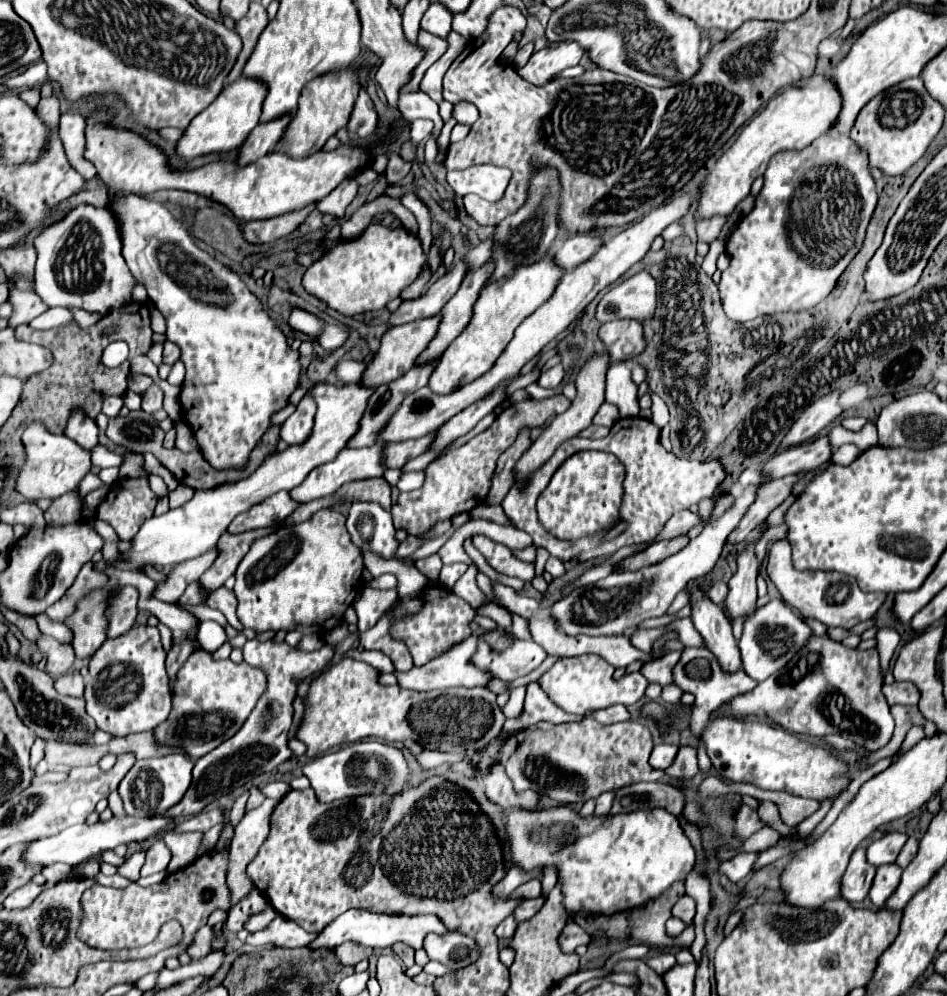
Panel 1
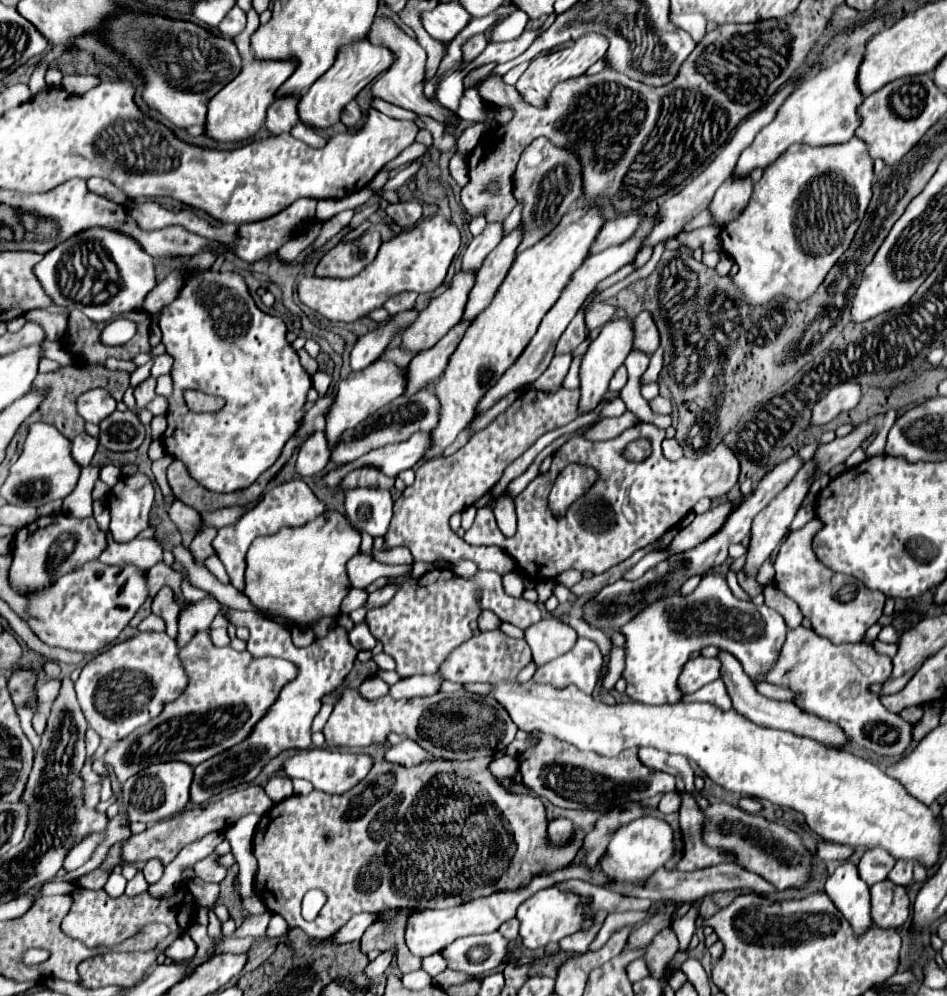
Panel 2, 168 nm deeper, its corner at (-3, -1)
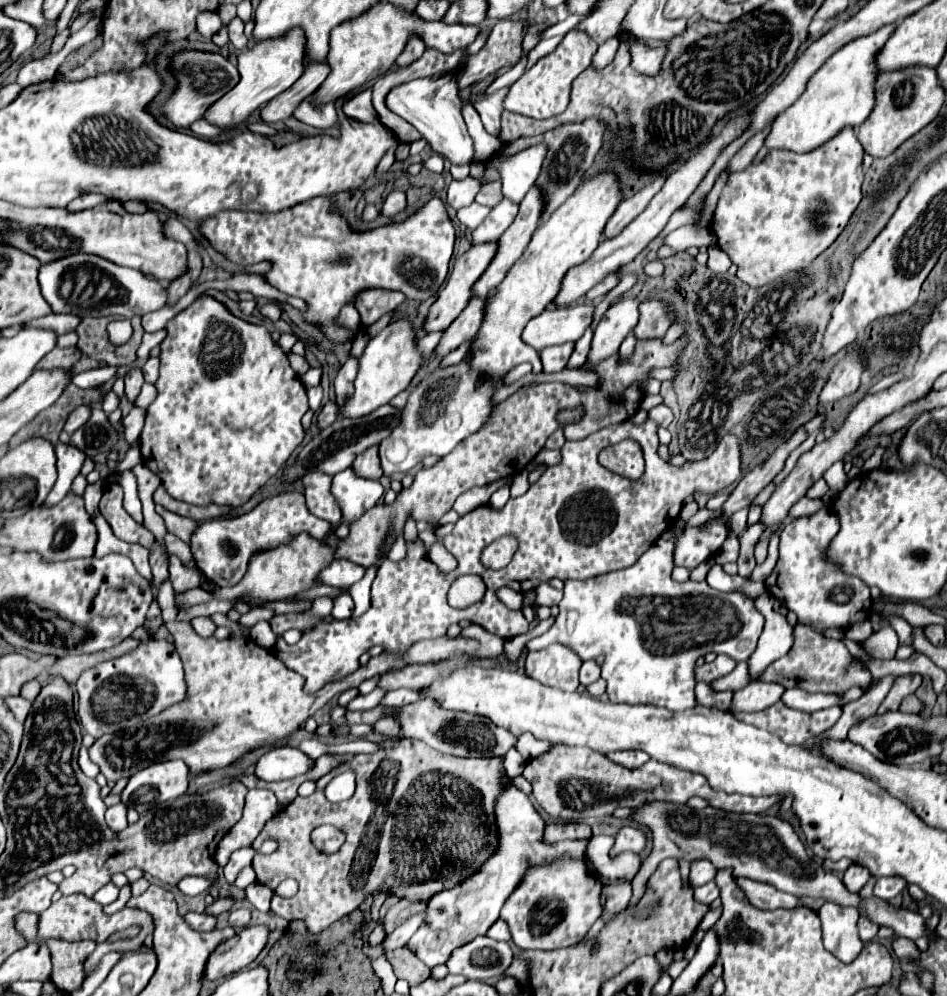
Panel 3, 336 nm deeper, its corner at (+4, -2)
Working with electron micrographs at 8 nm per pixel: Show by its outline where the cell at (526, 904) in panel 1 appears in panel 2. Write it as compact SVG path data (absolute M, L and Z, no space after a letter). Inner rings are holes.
M554 887L542 889L542 891L534 893L528 901L524 901L516 913L516 919L520 921L520 937L522 937L524 947L544 949L546 943L560 941L560 939L580 931L580 923L584 919L584 907L580 907L578 903L588 905L590 897L578 897L574 893L562 893Z

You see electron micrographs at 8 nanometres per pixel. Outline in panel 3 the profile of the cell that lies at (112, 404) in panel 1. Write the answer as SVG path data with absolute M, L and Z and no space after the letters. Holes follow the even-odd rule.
M79 406L79 408L75 408L75 410L69 414L69 418L67 418L63 430L69 432L69 434L75 432L79 426L83 426L83 422L87 422L87 414L91 414L91 410L89 410L87 406Z

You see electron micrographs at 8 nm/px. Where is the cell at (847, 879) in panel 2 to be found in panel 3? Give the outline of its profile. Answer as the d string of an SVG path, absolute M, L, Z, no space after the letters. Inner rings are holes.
M825 902L817 914L823 926L821 930L825 950L829 950L837 960L845 964L853 962L863 948L863 942L859 940L857 932L859 912L855 908L841 908L831 902Z

